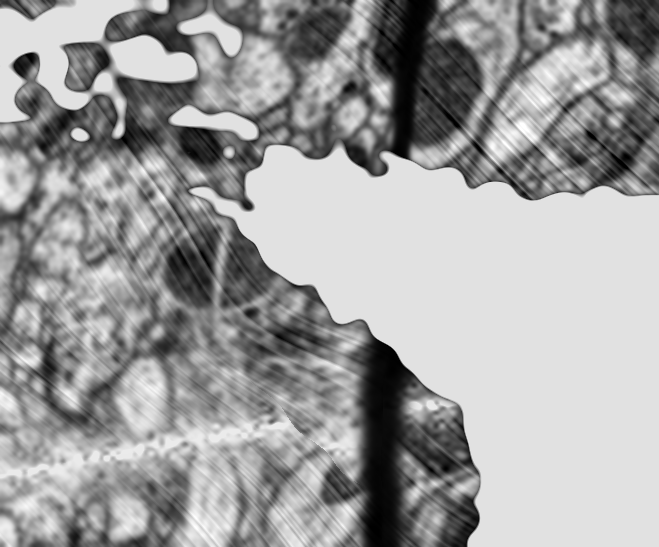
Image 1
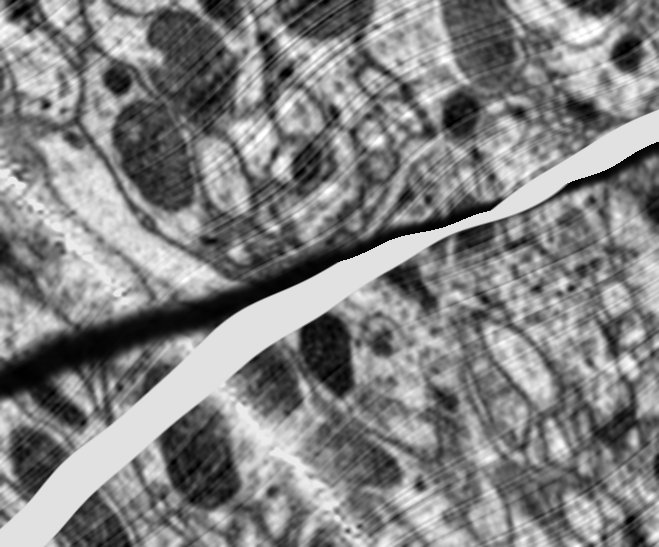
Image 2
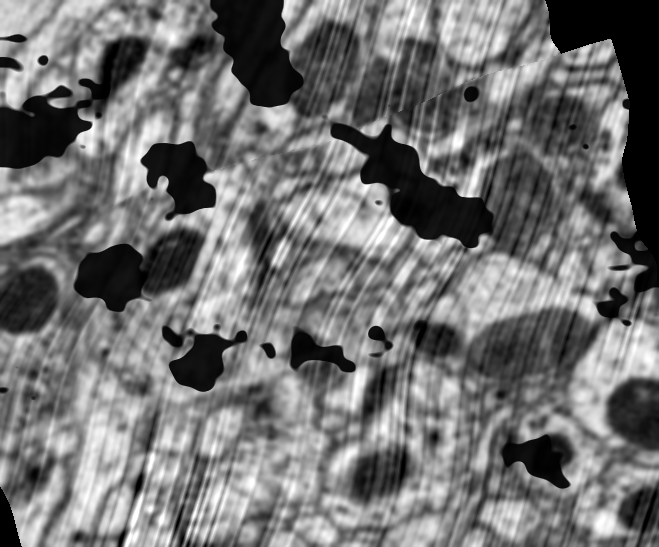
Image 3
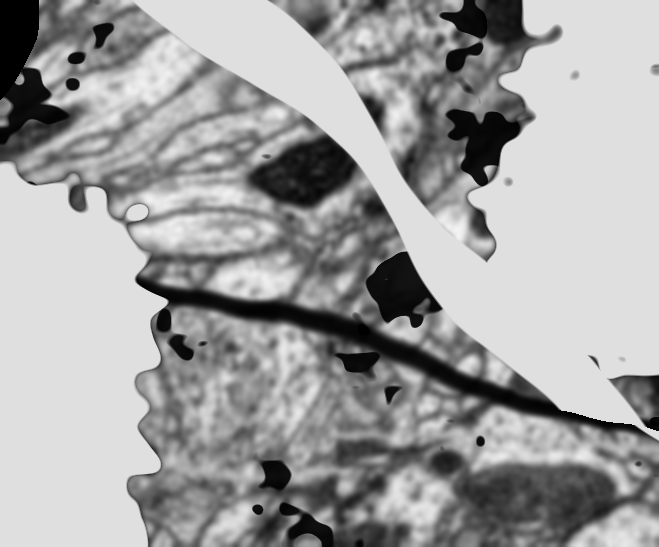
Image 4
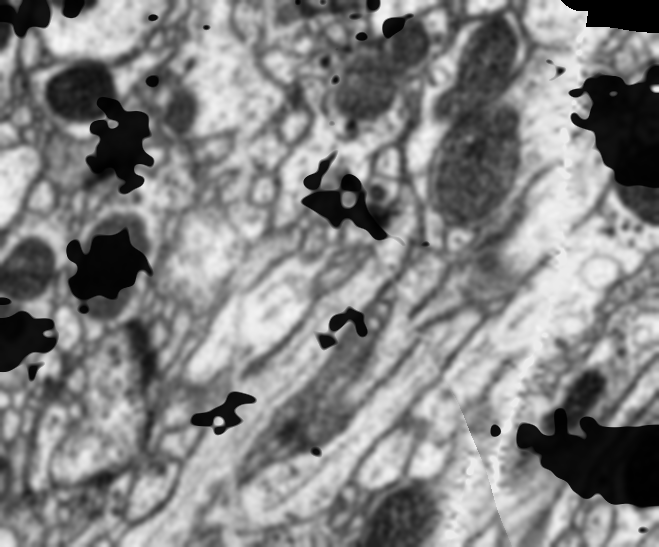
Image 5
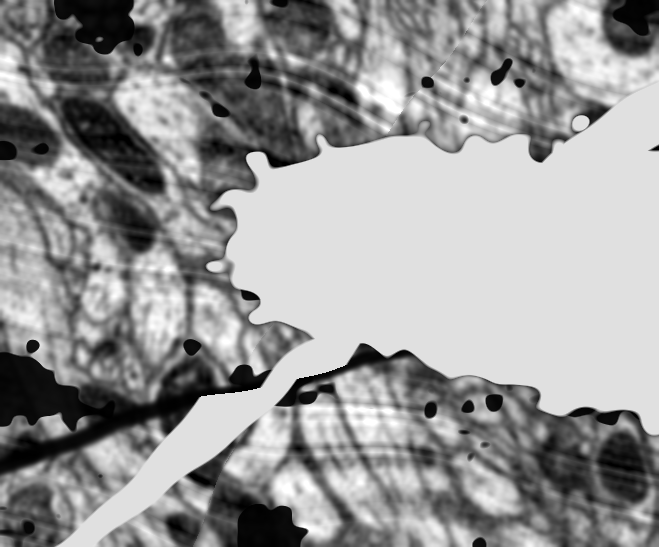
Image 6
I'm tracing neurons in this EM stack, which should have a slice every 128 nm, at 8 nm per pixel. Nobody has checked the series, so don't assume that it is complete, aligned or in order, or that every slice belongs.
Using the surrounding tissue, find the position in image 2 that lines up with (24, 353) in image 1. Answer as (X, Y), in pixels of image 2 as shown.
(628, 327)

